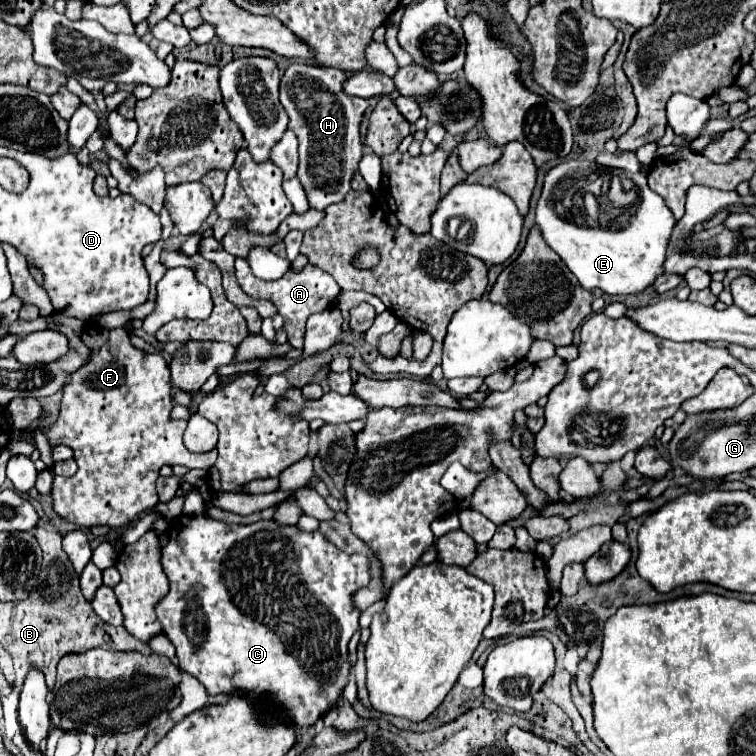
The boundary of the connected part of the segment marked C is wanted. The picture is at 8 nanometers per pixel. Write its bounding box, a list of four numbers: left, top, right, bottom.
[155,515,371,729]

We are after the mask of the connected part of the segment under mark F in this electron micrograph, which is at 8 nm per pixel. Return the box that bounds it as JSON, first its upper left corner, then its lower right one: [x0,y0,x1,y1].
[47,329,218,529]

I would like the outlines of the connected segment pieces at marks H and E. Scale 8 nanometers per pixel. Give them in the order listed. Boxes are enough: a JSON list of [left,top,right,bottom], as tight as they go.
[[281,63,369,209],[537,161,675,295]]

